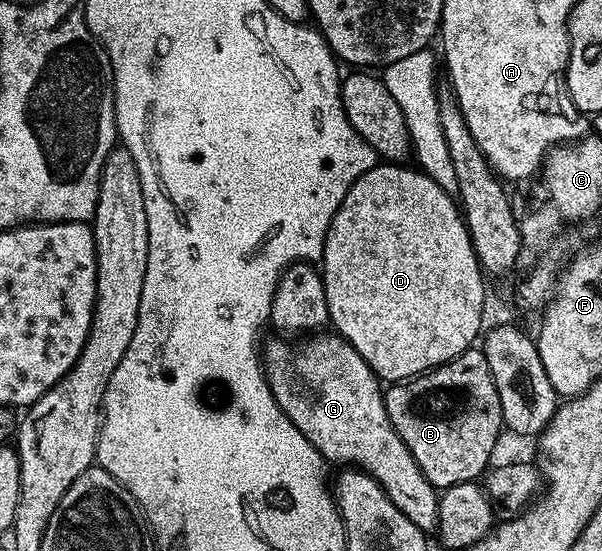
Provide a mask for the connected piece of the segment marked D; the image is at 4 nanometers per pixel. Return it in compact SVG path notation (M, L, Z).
M379 163L352 183L348 195L344 195L344 203L332 219L320 258L320 272L326 288L328 311L330 312L329 324L338 328L335 330L361 355L371 371L386 383L401 383L411 380L440 365L445 365L448 361L453 361L463 351L471 348L483 332L480 315L484 293L488 288L487 282L482 282L484 270L478 264L478 257L474 253L470 236L466 230L466 222L455 198L449 197L429 178L428 174L414 167L405 169L406 167L402 163Z

